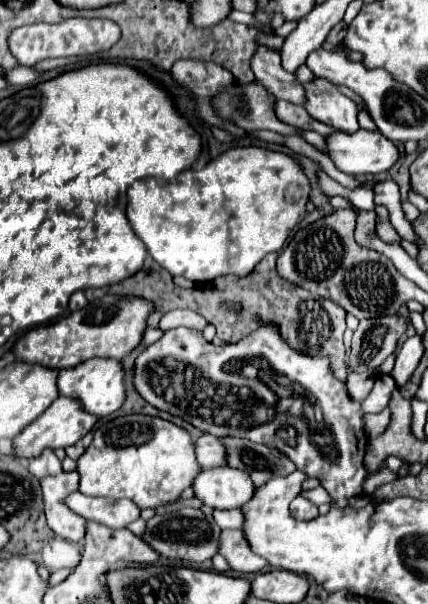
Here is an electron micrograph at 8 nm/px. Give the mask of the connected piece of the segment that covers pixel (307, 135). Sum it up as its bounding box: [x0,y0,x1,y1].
[300,130,325,152]

